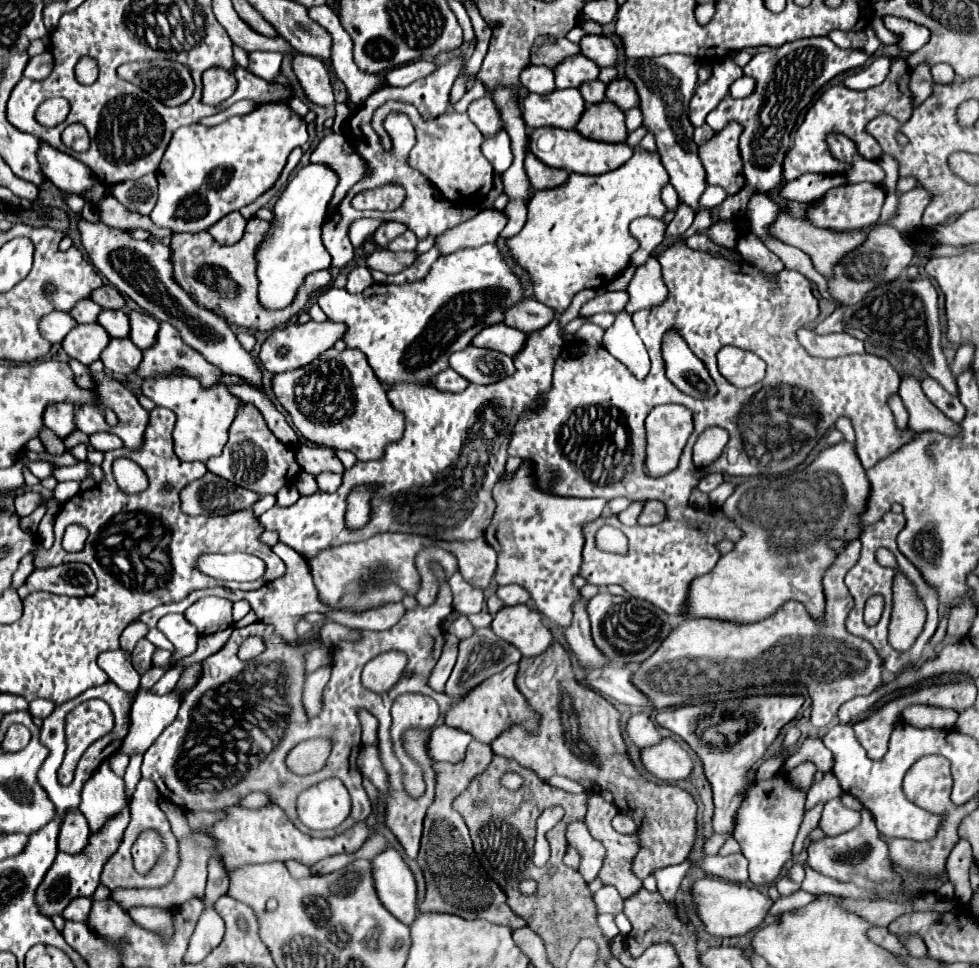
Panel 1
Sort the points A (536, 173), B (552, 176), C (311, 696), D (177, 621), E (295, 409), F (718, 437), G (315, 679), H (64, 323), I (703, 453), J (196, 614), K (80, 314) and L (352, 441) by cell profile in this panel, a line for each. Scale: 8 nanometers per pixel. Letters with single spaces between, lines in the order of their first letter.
A B
C G
D
E L
F I
H
J
K

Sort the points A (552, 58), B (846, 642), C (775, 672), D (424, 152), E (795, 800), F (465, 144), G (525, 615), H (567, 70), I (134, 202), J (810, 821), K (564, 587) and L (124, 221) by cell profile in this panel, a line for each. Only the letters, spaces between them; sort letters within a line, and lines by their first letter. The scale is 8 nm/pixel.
A
B C
D F
E
G
H
I
J
K
L

